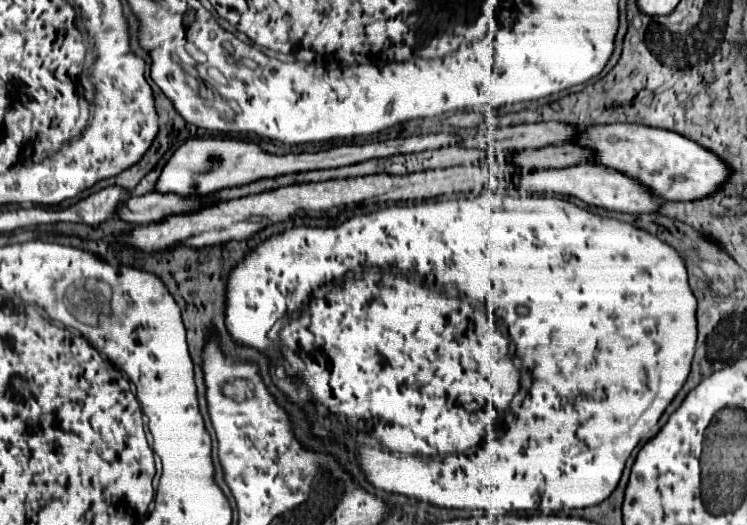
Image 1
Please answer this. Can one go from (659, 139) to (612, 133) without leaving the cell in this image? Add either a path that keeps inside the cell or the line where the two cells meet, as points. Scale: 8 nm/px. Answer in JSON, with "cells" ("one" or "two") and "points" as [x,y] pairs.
{"cells":"one","points":[[636,136]]}

